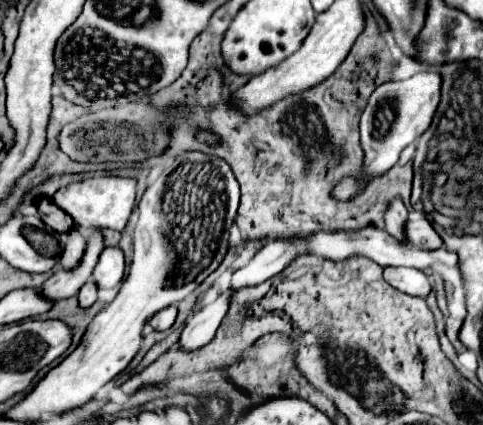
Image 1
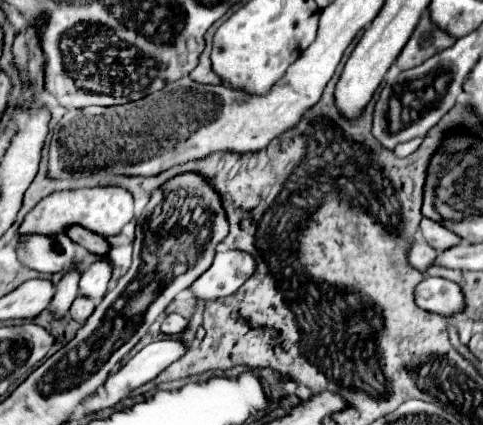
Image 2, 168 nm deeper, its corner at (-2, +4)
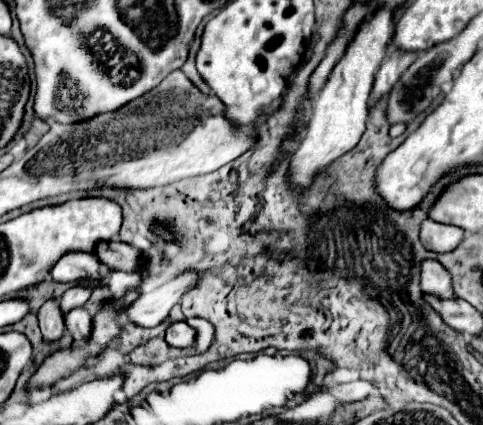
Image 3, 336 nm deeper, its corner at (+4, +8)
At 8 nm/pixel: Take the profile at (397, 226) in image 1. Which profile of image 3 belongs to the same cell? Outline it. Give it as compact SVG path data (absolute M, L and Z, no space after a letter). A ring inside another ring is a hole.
M432 258L422 260L422 270L420 270L420 286L424 292L436 294L440 298L452 298L452 286L450 286L450 274L448 270Z

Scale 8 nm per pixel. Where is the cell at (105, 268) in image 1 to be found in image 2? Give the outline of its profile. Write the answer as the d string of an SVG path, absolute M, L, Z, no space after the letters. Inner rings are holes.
M106 258L94 262L80 278L80 290L78 294L80 296L86 296L86 298L92 298L92 300L100 300L106 292L106 284L110 280L110 274L112 274L112 266Z

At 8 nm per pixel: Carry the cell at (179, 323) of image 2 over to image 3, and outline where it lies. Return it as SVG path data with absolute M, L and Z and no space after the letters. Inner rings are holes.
M172 322L166 330L166 342L176 348L186 348L194 344L194 330L186 322Z

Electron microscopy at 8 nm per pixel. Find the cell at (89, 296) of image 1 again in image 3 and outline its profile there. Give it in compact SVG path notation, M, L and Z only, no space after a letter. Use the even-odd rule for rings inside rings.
M84 306L74 308L72 312L64 314L64 320L66 320L66 328L74 334L74 342L84 342L90 336L92 316Z

